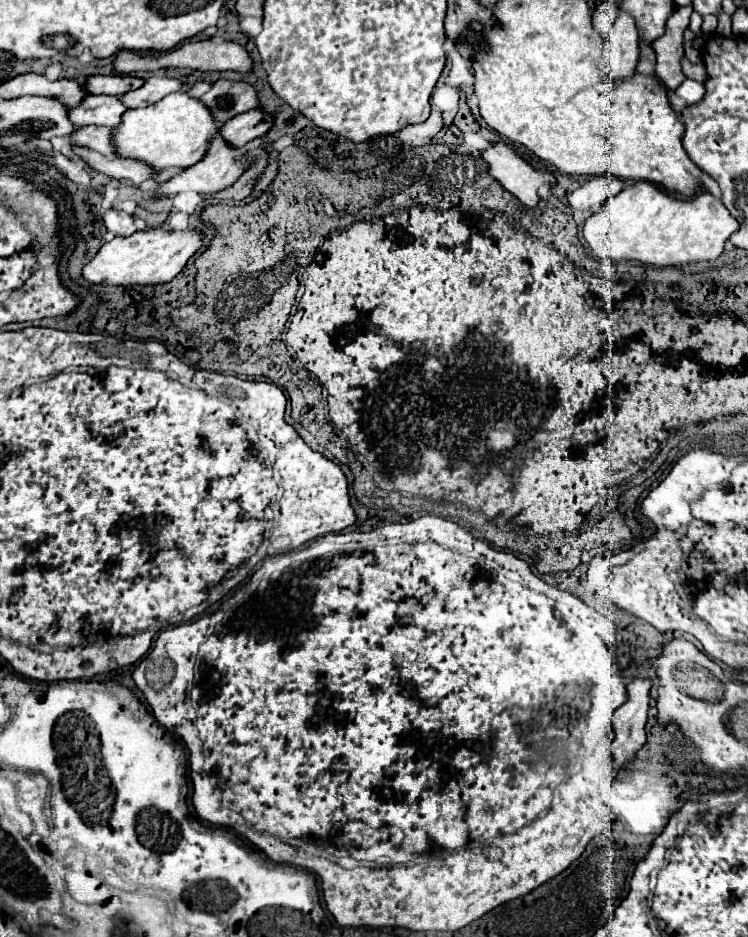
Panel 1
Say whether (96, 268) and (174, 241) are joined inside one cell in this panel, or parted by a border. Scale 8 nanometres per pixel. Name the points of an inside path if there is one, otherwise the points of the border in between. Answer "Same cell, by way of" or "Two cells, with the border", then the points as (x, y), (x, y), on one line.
Same cell, by way of (146, 251), (169, 240)

